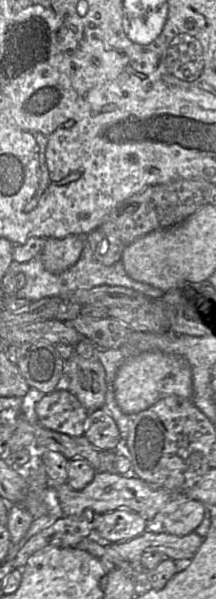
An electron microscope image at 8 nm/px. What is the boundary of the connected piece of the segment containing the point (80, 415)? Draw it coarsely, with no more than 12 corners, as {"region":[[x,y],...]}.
{"region":[[68,389],[36,403],[38,422],[85,436],[91,412]]}

